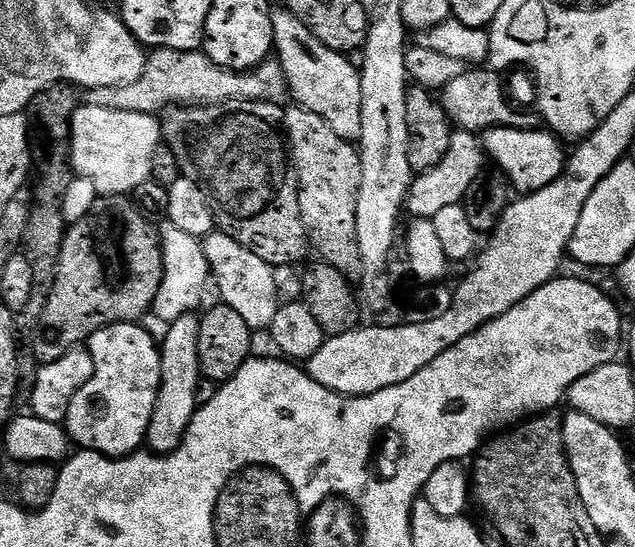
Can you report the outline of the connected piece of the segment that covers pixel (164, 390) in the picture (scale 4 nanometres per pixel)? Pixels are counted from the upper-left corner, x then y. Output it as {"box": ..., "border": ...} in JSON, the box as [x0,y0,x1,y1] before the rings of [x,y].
{"box":[146,313,201,454],"border":[[[195,313],[182,316],[174,320],[170,332],[166,332],[166,340],[160,346],[160,387],[158,388],[158,400],[154,404],[154,416],[150,420],[150,428],[146,439],[149,451],[158,454],[173,454],[186,436],[190,420],[197,412],[195,396],[197,395],[198,382],[201,380],[200,361],[198,360],[198,328],[200,318]]]}

